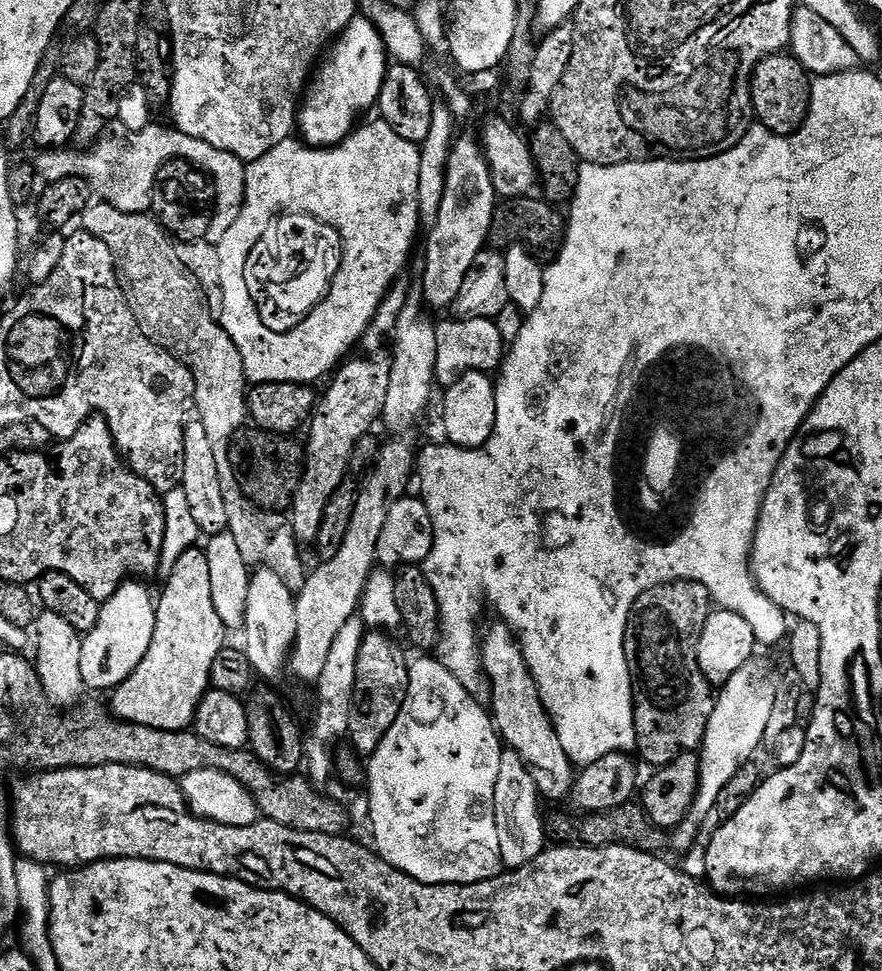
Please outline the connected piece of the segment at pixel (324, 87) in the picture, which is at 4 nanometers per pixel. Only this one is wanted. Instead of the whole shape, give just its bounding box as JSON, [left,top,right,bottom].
[298,18,390,148]

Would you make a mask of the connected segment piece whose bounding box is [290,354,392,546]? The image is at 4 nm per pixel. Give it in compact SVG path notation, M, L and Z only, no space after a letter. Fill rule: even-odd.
M368 354L363 358L365 360L349 359L339 367L331 377L333 380L328 393L319 397L306 428L308 448L306 444L300 485L290 509L294 534L304 546L311 545L318 538L326 502L334 498L334 490L338 490L349 475L350 458L354 454L354 446L358 446L358 438L373 431L372 423L379 421L384 411L386 390L390 390L392 361L384 354Z

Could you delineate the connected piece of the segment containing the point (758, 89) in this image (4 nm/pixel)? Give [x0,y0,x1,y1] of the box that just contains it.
[752,51,813,136]

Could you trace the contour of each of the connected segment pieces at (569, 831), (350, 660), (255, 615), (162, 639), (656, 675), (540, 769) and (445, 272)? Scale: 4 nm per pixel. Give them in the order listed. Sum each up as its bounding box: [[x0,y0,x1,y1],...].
[[546,802,670,854],[306,615,366,786],[242,566,298,676],[110,547,226,732],[624,580,717,769],[480,622,577,801],[422,138,498,309]]

